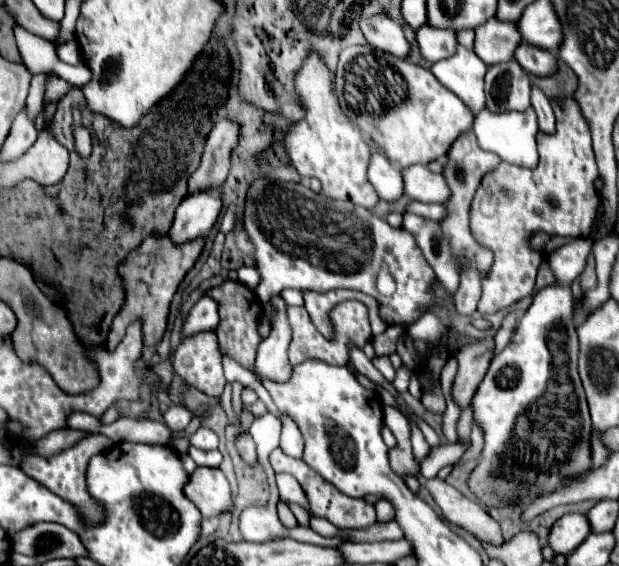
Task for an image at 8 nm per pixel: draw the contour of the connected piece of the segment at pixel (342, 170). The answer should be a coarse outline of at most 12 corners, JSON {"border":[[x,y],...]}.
{"border":[[309,50],[283,148],[325,196],[373,208],[369,146]]}

